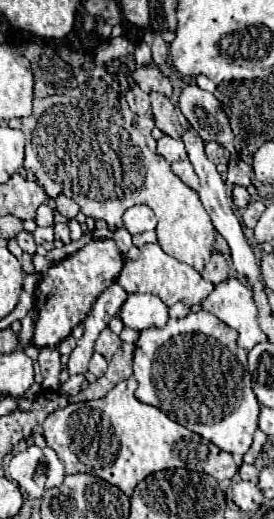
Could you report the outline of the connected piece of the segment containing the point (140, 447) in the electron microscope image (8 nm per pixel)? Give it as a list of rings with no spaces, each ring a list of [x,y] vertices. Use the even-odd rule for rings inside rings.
[[[130,376],[128,380],[118,382],[100,400],[68,404],[66,408],[48,414],[42,426],[44,438],[66,466],[66,474],[96,474],[118,486],[126,496],[132,496],[134,486],[158,470],[188,468],[210,474],[218,482],[232,478],[238,472],[238,466],[228,452],[222,452],[210,440],[170,420],[162,410],[136,400],[136,386],[136,378]]]

